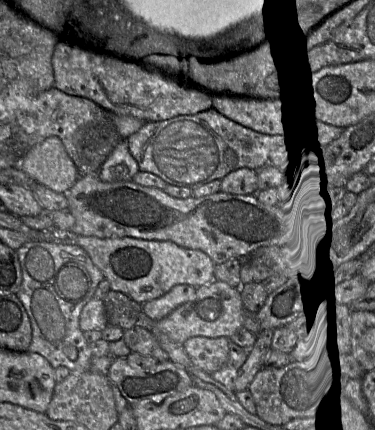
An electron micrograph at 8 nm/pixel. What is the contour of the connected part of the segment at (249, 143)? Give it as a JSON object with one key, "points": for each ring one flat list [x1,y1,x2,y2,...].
{"points":[[211,99,211,108,198,114,181,115,161,122,146,122,127,138,127,143,141,171,155,174,168,184,195,189,223,179,236,168,262,168,270,151,263,146,265,135,226,117]]}

